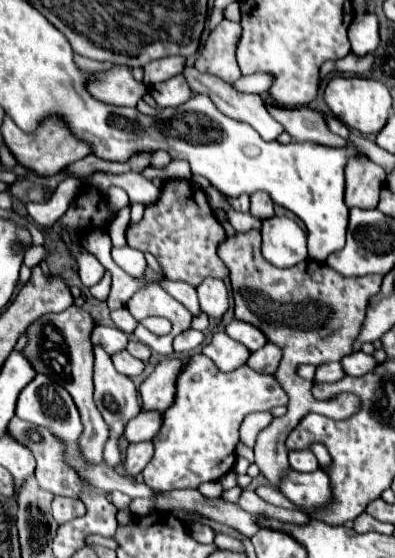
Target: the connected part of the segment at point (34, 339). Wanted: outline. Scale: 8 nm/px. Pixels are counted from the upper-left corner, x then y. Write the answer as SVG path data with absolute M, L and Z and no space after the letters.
M76 305L68 307L62 313L46 313L44 317L36 319L28 327L28 331L26 331L28 341L22 349L22 353L24 353L24 357L28 357L30 365L38 373L52 377L52 381L62 385L72 395L72 399L80 411L82 423L84 423L84 433L80 437L84 457L88 457L92 463L100 463L104 445L108 441L108 425L104 425L104 419L92 401L92 391L94 391L94 387L92 387L94 353L92 353L92 343L90 343L92 327L94 327L92 315L78 309Z

